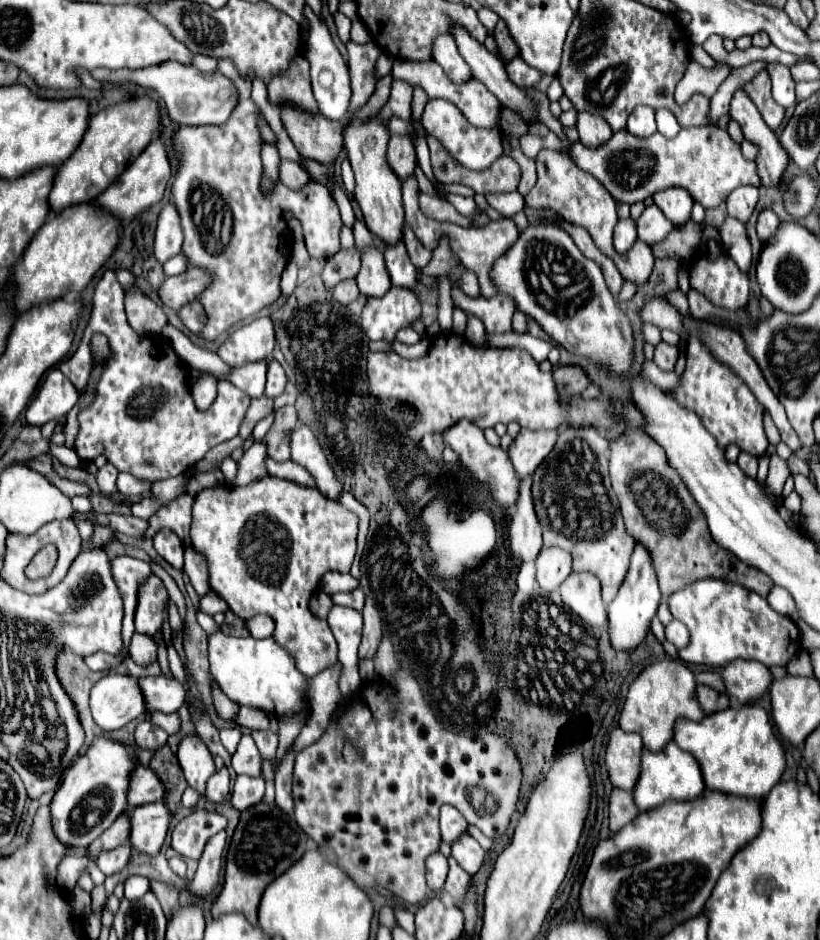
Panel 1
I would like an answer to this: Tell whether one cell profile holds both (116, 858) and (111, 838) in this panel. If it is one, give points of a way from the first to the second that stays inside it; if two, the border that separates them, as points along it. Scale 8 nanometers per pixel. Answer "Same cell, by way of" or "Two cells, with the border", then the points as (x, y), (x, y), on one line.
Two cells, with the border (95, 862), (95, 859), (99, 856), (99, 853), (101, 853), (101, 851), (115, 849), (115, 847), (120, 847), (123, 846), (125, 843), (128, 843)

